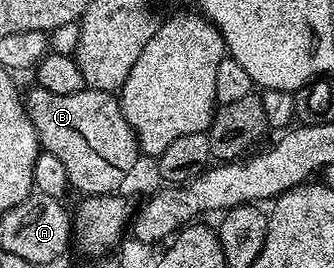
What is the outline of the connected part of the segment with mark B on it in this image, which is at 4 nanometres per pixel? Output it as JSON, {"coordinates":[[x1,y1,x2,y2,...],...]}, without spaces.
{"coordinates":[[89,86,81,88,76,94,52,94,52,90,47,88,31,88,31,92,27,91,24,96,26,113,36,130,39,145,48,154,56,154,56,158,64,166,71,189,75,193,82,192,83,197,117,193,121,189,118,187,129,178,130,171,140,161,138,139,132,126,128,126,128,118,124,118,119,97,115,93]]}

